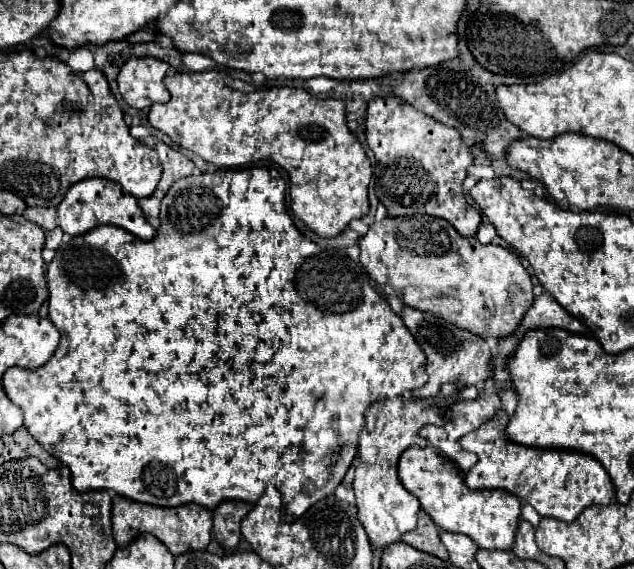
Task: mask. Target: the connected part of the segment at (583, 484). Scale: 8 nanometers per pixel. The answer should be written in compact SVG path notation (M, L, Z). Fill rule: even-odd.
M480 426L460 438L460 446L478 456L474 468L466 472L468 488L506 490L520 500L530 502L540 516L552 516L564 522L576 520L586 506L610 504L614 500L614 484L596 458L578 450L522 446L508 440L504 430L506 426Z

